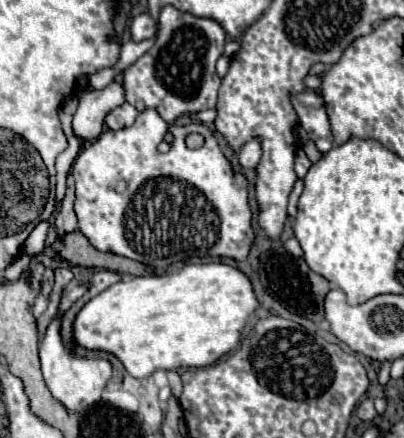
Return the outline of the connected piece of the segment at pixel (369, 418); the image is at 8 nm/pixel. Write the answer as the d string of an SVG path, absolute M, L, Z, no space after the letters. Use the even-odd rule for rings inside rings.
M365 398L365 400L357 406L357 416L359 416L363 422L373 422L373 418L377 416L377 410L375 410L371 398Z

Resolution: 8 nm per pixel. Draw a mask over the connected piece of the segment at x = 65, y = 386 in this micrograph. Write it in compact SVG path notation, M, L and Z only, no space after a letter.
M75 282L73 288L65 290L61 296L61 304L59 304L59 314L57 318L51 320L51 324L47 326L47 332L43 336L43 340L39 342L39 360L41 360L41 370L43 370L43 378L49 386L49 390L53 392L53 396L69 410L79 412L95 402L99 402L101 392L107 384L107 380L111 378L111 362L105 358L85 358L85 356L75 356L61 338L61 316L89 290L87 282Z

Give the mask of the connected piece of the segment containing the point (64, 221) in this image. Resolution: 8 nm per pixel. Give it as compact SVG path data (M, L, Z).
M69 172L67 174L67 194L65 194L61 210L57 214L57 220L53 222L59 238L65 236L67 232L77 230L77 216L73 212L73 200L75 200L75 186L73 186L73 178L71 178L71 172Z

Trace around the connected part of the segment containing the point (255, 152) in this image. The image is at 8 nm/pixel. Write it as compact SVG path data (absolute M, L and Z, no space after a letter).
M251 140L251 142L247 142L243 148L241 148L241 152L239 152L239 164L241 164L241 168L255 168L257 166L257 162L259 162L259 158L261 158L261 146L259 146L259 140Z

